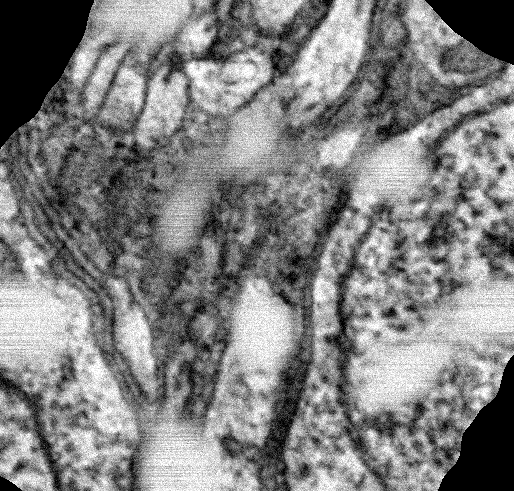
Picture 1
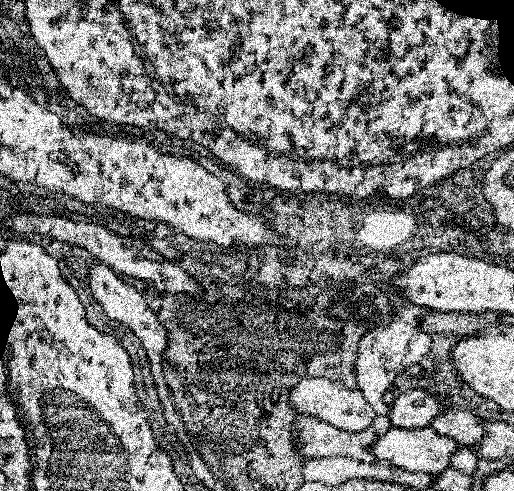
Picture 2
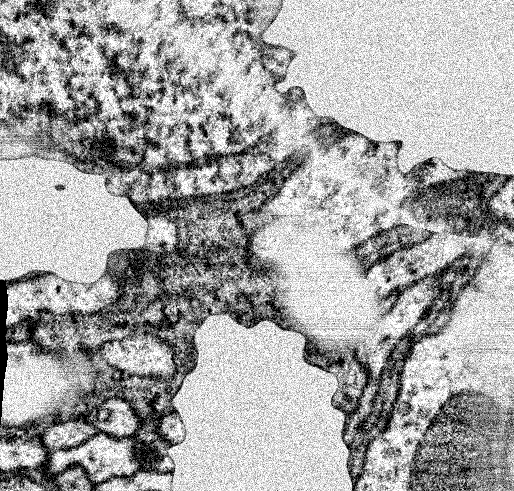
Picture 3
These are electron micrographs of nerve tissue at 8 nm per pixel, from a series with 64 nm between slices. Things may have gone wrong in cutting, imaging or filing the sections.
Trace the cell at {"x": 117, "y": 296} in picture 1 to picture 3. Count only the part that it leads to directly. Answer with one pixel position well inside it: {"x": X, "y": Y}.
{"x": 373, "y": 349}

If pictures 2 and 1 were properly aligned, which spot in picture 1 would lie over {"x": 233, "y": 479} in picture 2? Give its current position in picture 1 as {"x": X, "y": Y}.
{"x": 47, "y": 141}

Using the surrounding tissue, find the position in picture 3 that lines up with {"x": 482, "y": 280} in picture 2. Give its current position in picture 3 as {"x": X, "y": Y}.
{"x": 58, "y": 287}

